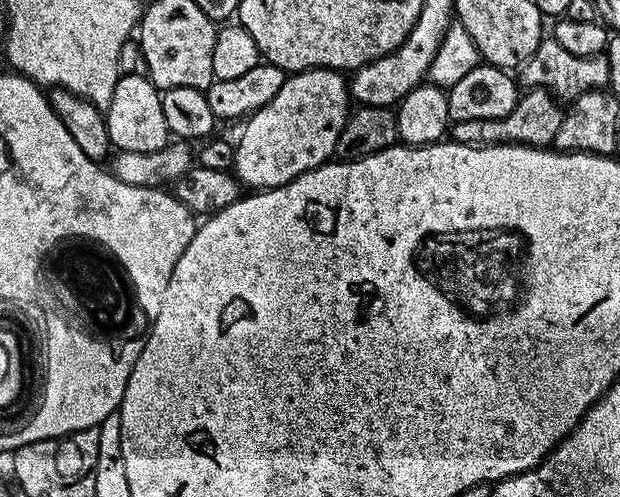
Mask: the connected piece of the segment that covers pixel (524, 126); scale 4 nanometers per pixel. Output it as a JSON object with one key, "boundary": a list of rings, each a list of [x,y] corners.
{"boundary":[[[532,87],[520,94],[517,105],[513,105],[513,113],[509,117],[497,117],[489,121],[452,122],[449,135],[454,142],[464,143],[470,147],[492,147],[502,143],[519,143],[522,147],[550,148],[557,137],[557,129],[561,129],[565,111],[560,100],[543,87]]]}

